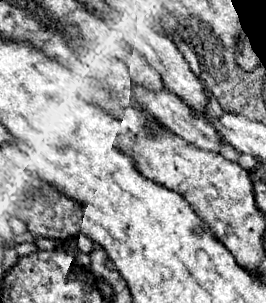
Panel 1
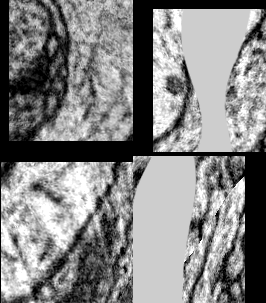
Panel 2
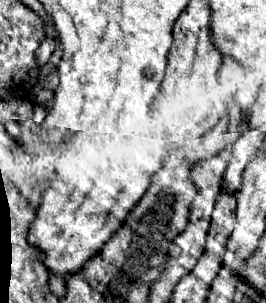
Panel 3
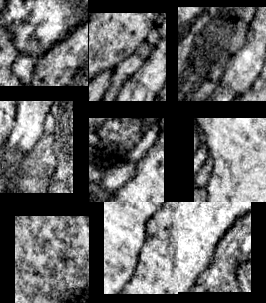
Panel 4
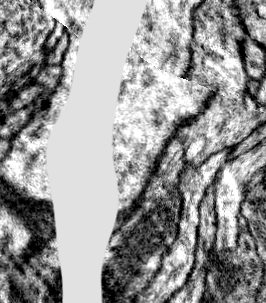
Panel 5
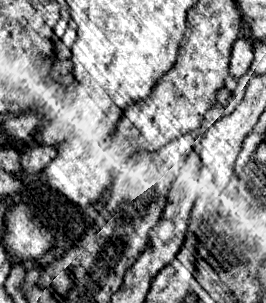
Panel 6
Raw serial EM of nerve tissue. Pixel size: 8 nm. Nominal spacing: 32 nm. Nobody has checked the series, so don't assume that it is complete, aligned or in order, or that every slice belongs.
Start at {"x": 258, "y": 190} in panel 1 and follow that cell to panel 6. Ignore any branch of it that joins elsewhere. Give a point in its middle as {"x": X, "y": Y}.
{"x": 242, "y": 56}

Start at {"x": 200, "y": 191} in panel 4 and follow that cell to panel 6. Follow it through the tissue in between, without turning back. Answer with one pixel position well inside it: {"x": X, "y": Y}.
{"x": 61, "y": 70}

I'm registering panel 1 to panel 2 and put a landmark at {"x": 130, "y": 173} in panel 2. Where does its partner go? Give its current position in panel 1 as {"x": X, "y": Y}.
{"x": 148, "y": 157}

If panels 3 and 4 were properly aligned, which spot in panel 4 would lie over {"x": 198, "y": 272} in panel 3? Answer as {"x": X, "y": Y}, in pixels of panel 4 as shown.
{"x": 256, "y": 89}

